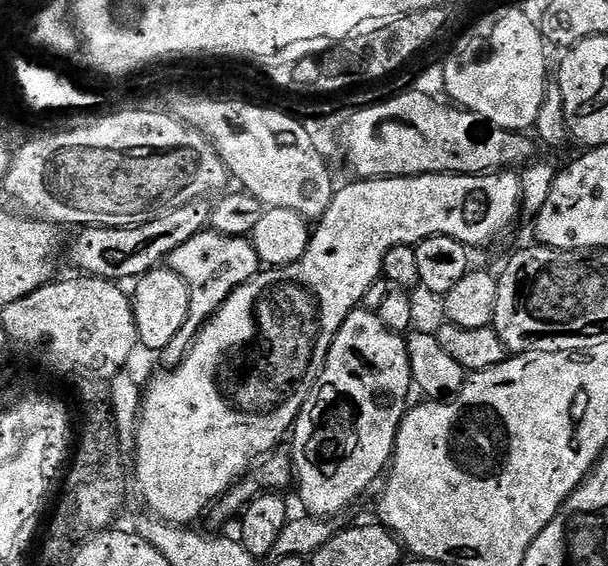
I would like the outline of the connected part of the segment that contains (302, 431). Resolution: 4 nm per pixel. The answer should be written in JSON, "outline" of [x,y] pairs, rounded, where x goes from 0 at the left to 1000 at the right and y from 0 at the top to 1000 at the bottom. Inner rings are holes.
{"outline":[[[595,546],[577,549],[574,560],[567,560],[567,567],[561,574],[561,581],[541,617],[531,655],[525,663],[525,671],[515,680],[515,687],[495,723],[495,730],[485,739],[482,767],[475,776],[475,784],[479,783],[475,809],[482,820],[482,839],[488,848],[488,860],[492,853],[492,882],[498,887],[498,896],[505,901],[500,905],[503,905],[507,912],[543,919],[546,913],[551,913],[544,910],[561,908],[582,882],[594,880],[595,875],[609,864],[610,852],[613,852],[623,837],[625,845],[625,841],[638,830],[643,807],[650,802],[650,774],[656,763],[656,747],[673,724],[669,696],[673,696],[674,691],[679,691],[679,678],[676,673],[676,654],[673,652],[673,624],[669,622],[668,597],[664,597],[658,587],[638,581],[635,574],[623,565],[618,551],[599,549]]]}

